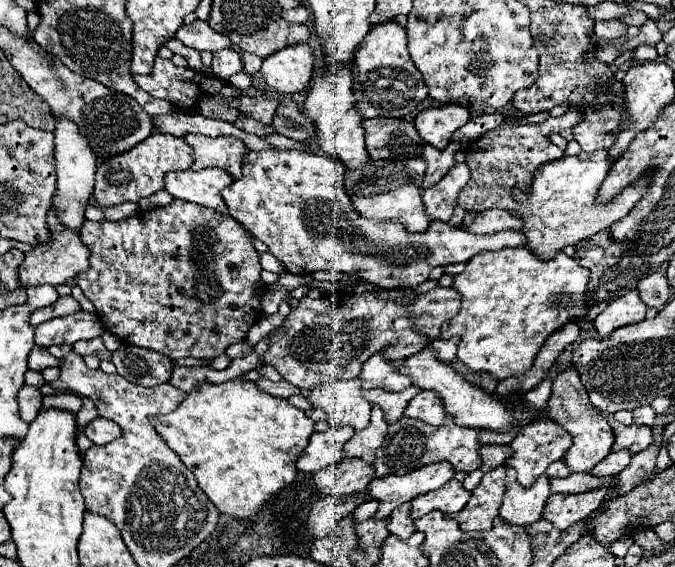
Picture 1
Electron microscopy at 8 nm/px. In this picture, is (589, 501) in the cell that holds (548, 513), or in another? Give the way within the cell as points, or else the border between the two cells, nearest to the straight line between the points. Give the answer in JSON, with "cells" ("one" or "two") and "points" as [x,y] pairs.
{"cells":"one","points":[[549,515],[569,518]]}

